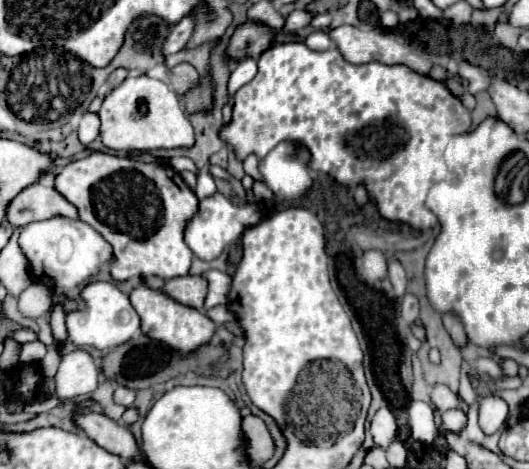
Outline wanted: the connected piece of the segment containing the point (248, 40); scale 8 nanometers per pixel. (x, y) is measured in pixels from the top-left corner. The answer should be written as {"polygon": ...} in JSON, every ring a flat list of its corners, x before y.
{"polygon":[[248,21,240,25,232,35,228,45,228,55,232,55,232,59,238,59,238,61,244,61,246,57,258,59,258,55,266,47,270,47,272,39,274,39,274,31,270,27]]}

